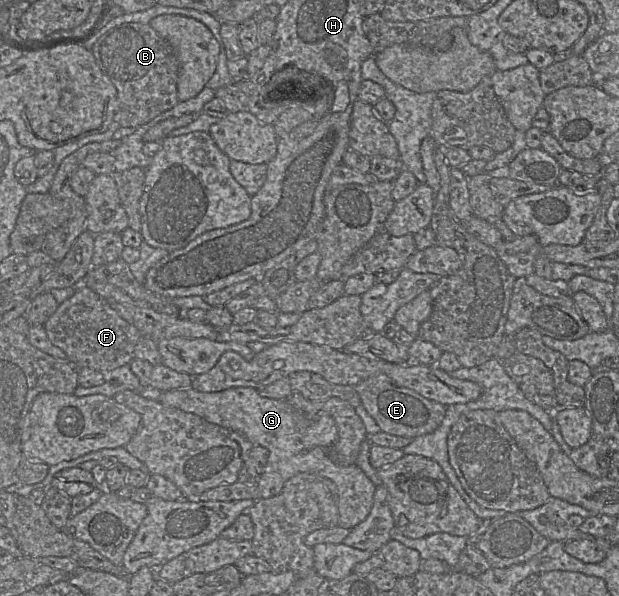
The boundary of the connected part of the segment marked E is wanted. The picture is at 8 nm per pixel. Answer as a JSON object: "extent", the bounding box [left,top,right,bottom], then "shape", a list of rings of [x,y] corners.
{"extent":[354,374,446,439],"shape":[[[385,374],[369,377],[354,388],[362,405],[384,433],[414,439],[432,433],[444,420],[446,406],[425,399],[410,389],[397,386]]]}

